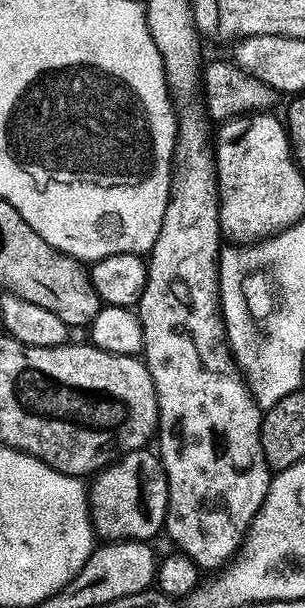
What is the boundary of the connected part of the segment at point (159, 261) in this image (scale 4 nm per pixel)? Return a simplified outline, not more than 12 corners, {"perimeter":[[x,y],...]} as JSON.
{"perimeter":[[183,120],[136,312],[164,533],[202,571],[270,493],[226,342],[215,146]]}

